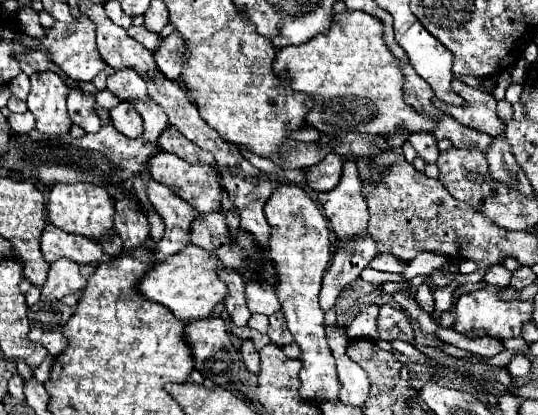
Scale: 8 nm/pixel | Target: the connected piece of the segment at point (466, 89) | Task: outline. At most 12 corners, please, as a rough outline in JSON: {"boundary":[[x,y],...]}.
{"boundary":[[453,80],[465,106],[433,104],[457,122],[493,138],[505,134],[497,100],[489,92]]}

